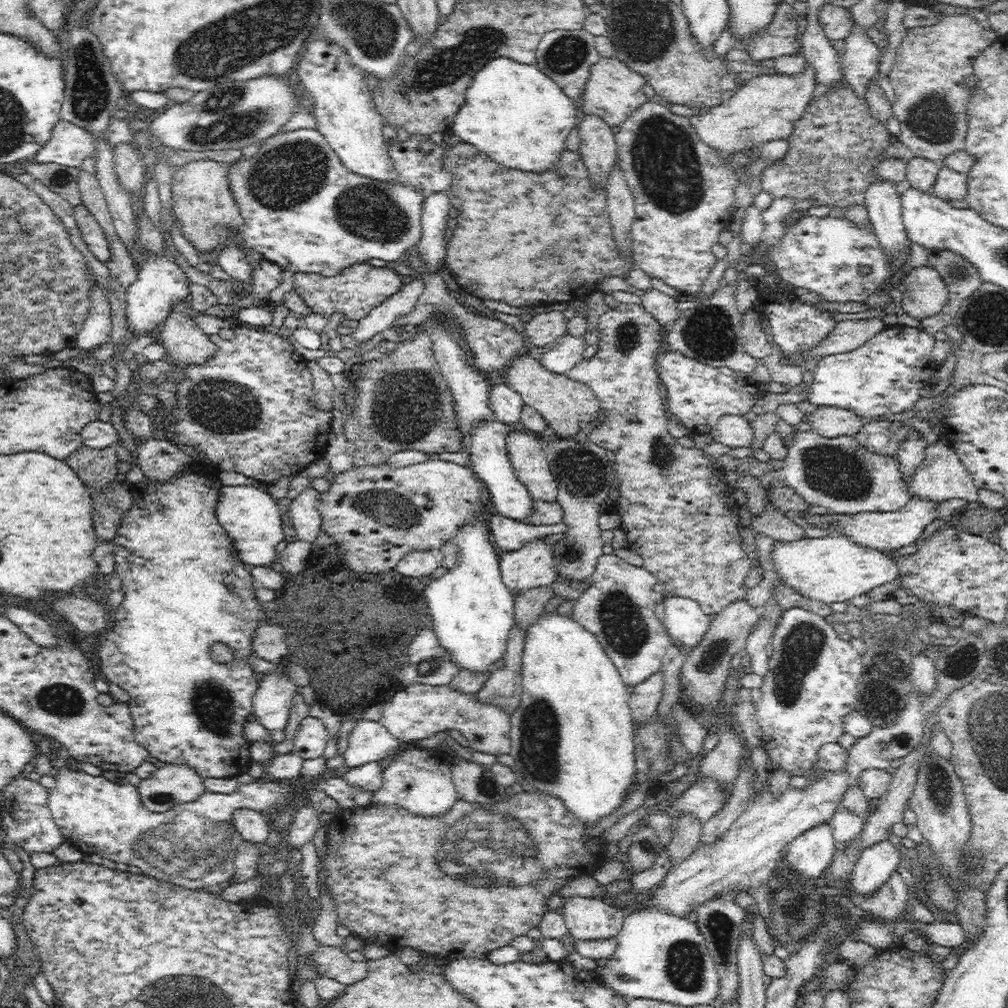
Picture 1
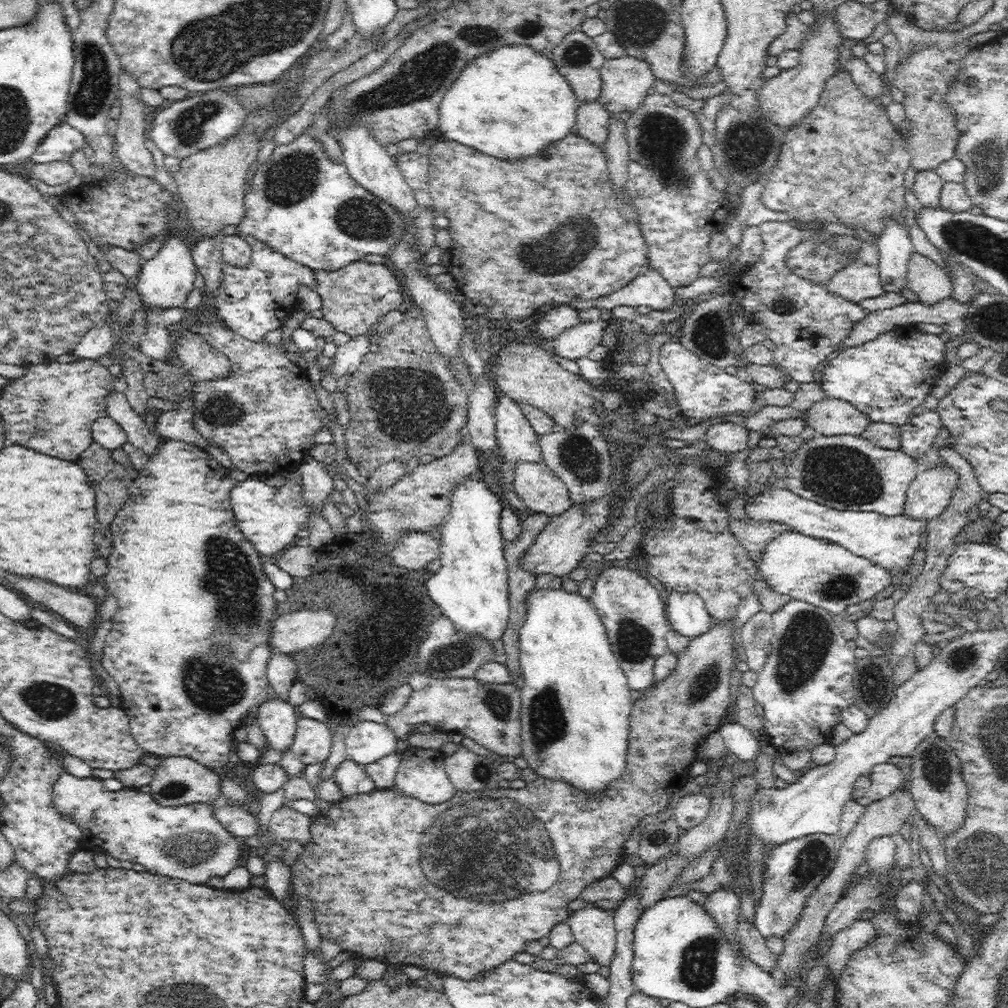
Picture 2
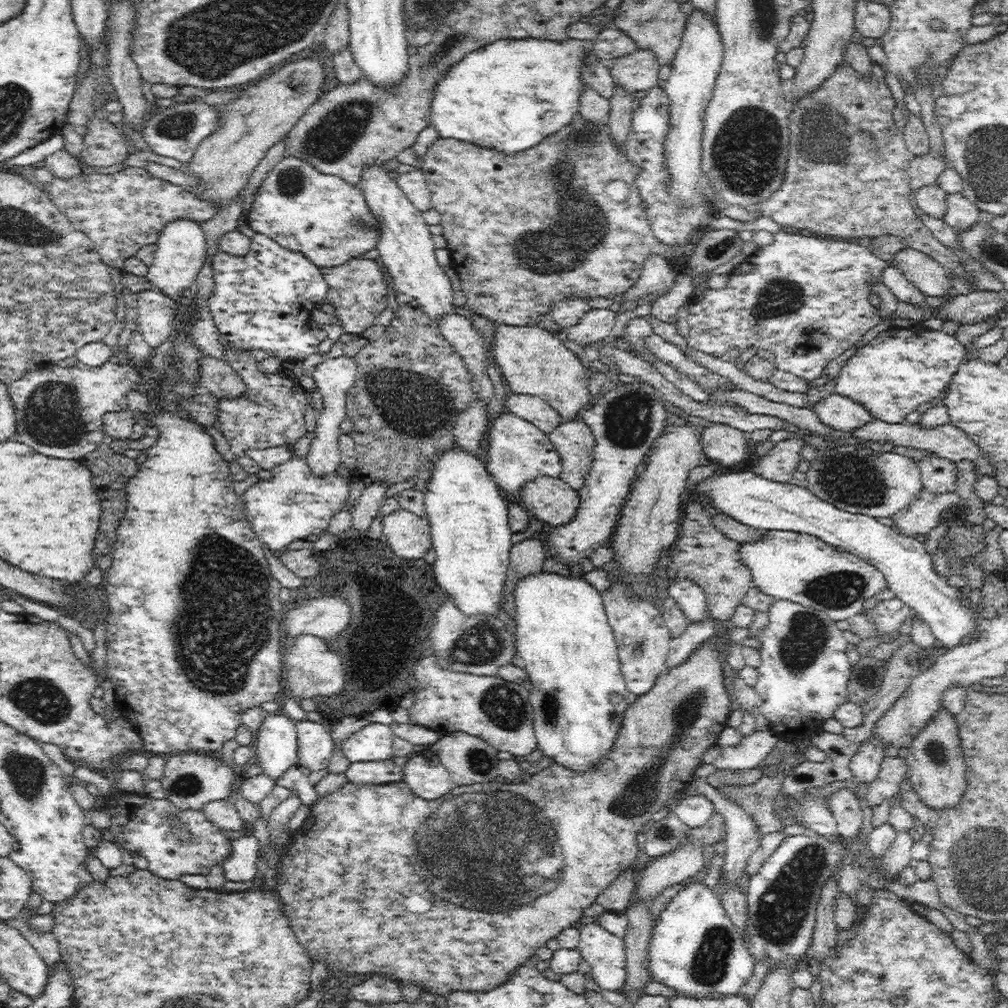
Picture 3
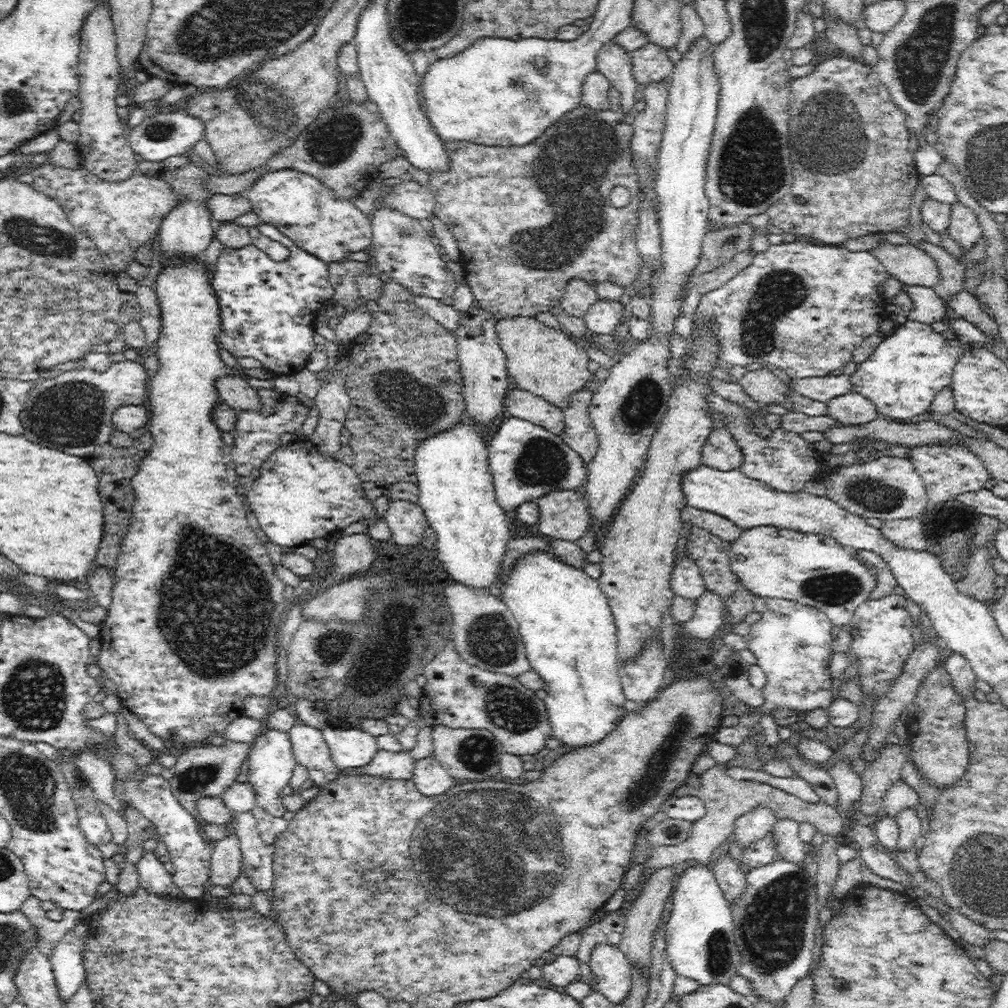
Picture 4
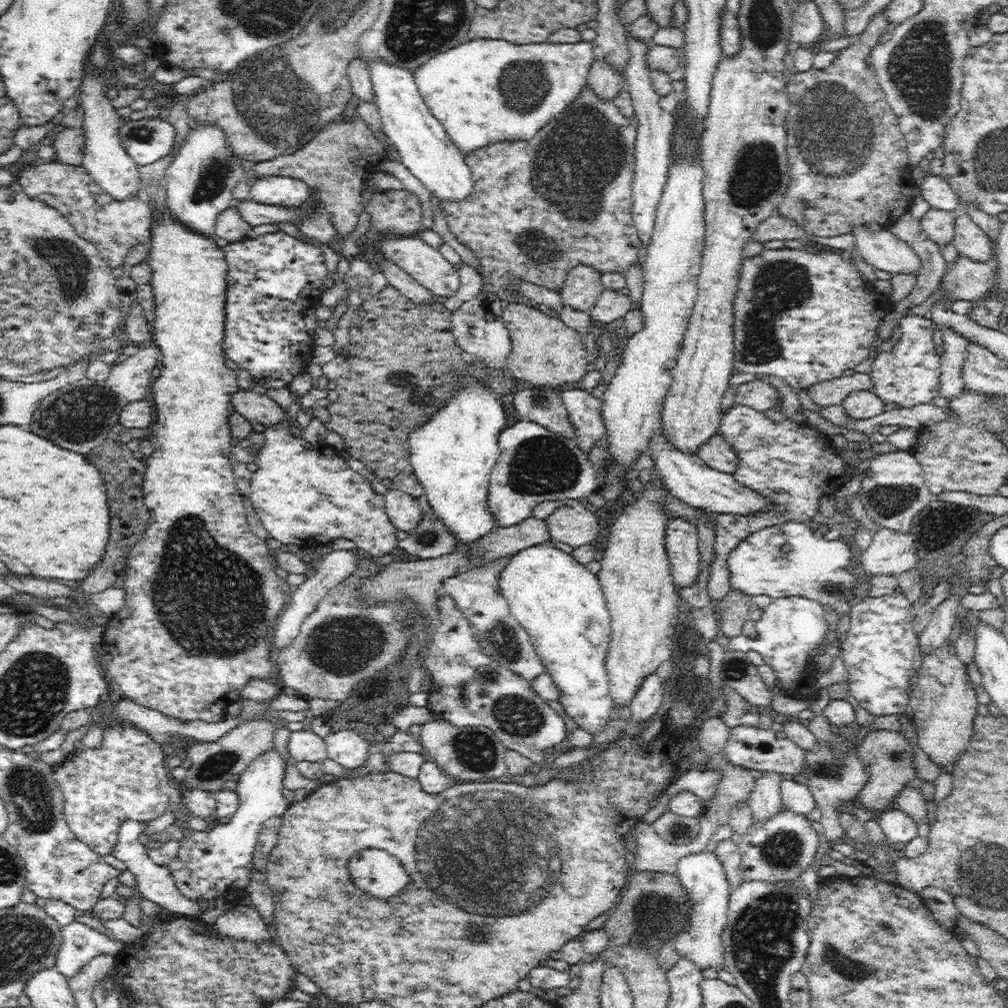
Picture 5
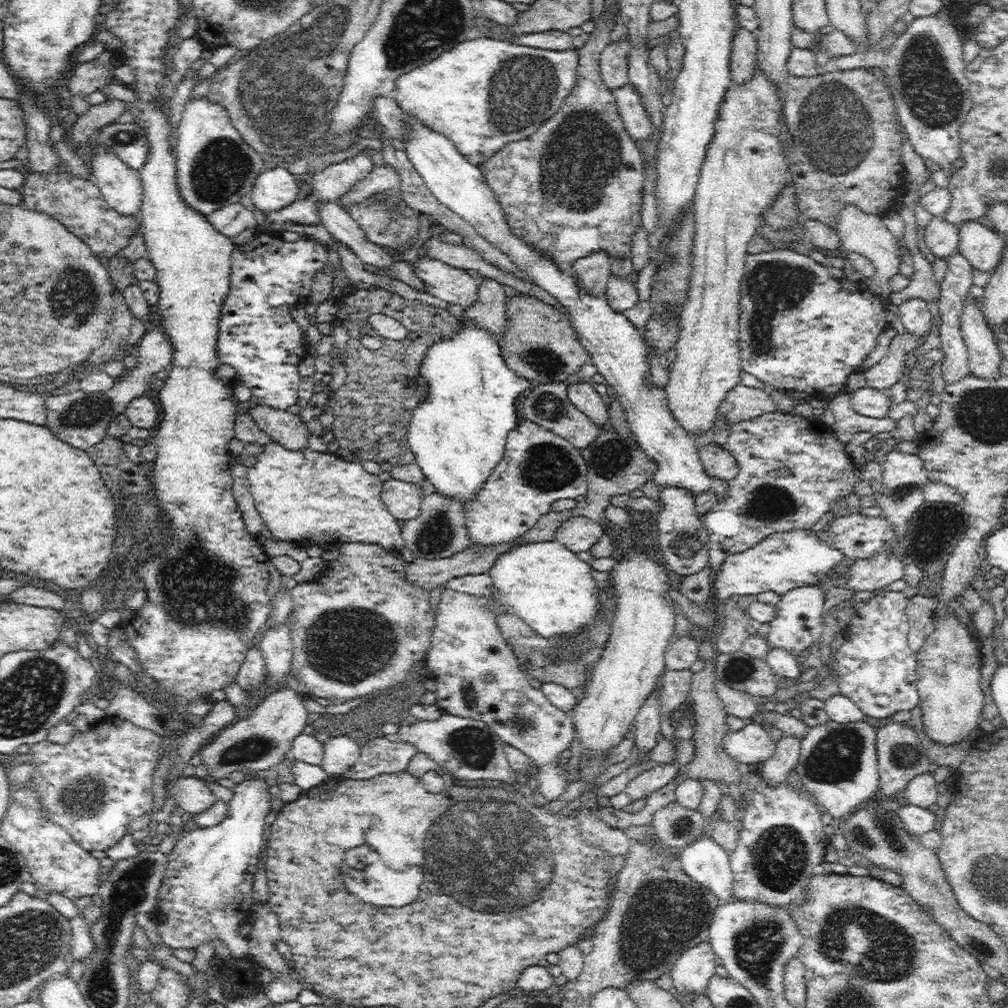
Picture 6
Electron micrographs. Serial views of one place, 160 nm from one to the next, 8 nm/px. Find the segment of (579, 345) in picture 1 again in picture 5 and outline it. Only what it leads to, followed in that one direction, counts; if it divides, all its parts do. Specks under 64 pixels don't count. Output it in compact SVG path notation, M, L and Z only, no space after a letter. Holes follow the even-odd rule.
M604 289L598 302L590 310L593 322L609 324L625 314L632 308L629 295L620 294L612 289Z

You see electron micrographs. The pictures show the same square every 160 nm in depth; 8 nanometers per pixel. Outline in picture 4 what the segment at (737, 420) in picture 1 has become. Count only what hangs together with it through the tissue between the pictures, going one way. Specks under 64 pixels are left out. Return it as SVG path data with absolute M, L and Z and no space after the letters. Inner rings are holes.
M713 426L702 449L702 462L710 468L728 471L740 468L743 452L732 432L725 426Z

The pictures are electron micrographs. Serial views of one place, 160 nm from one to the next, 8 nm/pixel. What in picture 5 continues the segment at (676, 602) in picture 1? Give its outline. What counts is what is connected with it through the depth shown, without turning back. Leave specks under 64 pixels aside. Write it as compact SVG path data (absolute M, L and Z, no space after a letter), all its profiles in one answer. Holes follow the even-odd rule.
M670 518L666 526L666 549L671 575L678 588L690 588L696 584L701 568L697 526L682 518Z

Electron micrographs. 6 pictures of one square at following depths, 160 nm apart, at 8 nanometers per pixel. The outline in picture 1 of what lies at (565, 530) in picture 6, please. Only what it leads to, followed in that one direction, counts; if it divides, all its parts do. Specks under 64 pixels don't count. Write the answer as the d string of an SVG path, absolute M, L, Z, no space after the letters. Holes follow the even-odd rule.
M514 427L506 436L506 450L515 475L527 486L533 499L557 500L557 480L545 457L544 436Z

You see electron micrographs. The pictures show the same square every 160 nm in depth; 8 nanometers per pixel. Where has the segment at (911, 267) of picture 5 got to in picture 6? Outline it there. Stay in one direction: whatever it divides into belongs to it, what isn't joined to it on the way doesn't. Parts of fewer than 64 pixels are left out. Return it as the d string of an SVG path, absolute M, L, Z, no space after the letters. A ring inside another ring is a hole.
M846 205L841 208L835 226L841 240L841 248L848 252L857 252L867 259L870 259L876 268L876 273L864 281L870 292L881 295L887 301L891 294L890 278L899 273L901 243L888 230L882 217L870 215L858 209L854 205Z

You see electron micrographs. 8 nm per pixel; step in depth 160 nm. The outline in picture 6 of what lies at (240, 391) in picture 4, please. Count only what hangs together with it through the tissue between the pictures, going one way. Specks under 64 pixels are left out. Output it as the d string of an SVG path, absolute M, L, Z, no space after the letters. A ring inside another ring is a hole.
M256 404L248 413L252 415L254 422L271 436L271 440L280 443L284 448L298 450L308 447L310 431L300 415L261 404Z

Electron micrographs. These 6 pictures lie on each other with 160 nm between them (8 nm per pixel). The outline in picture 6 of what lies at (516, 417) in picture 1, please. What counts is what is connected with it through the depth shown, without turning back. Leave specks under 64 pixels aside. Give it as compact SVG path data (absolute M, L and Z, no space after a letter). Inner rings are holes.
M525 420L509 432L502 460L494 467L482 488L463 506L470 540L478 547L492 547L526 535L526 532L551 510L554 502L585 495L588 490L587 474L587 462L582 456L581 449L551 430Z

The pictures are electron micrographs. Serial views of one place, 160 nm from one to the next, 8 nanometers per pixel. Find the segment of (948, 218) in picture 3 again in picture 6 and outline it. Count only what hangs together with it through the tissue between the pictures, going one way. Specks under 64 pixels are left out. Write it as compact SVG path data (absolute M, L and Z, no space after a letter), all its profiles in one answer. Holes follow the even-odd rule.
M965 221L958 225L958 254L978 270L992 271L1004 252L1006 238L996 230L988 229L977 221Z

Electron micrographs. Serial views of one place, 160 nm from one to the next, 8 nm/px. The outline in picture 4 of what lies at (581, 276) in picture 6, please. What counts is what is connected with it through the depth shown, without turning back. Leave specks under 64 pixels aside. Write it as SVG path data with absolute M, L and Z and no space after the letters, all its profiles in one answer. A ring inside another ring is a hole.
M573 278L566 285L559 304L568 314L583 318L588 308L597 300L596 284L590 284L584 279Z

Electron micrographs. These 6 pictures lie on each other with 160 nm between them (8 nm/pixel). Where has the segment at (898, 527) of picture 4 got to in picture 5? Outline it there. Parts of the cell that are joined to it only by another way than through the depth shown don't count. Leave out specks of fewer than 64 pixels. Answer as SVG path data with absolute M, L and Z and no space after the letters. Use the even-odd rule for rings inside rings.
M878 528L872 543L861 554L866 577L902 574L919 565L914 552L914 536Z

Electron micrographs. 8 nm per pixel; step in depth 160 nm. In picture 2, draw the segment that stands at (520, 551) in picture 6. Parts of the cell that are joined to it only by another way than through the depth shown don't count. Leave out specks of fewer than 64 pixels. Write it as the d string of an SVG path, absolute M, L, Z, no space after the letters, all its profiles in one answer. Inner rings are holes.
M532 590L526 600L526 616L524 624L519 632L519 664L522 674L520 684L520 737L522 737L522 757L524 757L530 769L534 769L538 777L545 779L558 779L570 783L578 791L584 791L592 797L600 800L603 792L616 780L626 766L628 752L628 737L630 734L630 715L634 701L630 698L632 692L627 683L627 676L620 669L617 659L614 657L610 641L606 636L606 627L598 615L598 611L589 599L580 596L579 592L566 592L566 590Z

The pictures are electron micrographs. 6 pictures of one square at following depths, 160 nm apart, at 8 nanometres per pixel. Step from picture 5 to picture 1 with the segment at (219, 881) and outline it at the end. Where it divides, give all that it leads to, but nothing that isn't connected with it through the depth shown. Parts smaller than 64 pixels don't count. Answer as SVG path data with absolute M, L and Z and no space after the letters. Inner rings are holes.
M276 671L266 674L258 682L258 690L252 700L253 714L258 723L270 730L283 730L288 724L292 697L298 687L294 685L284 672L276 675Z

